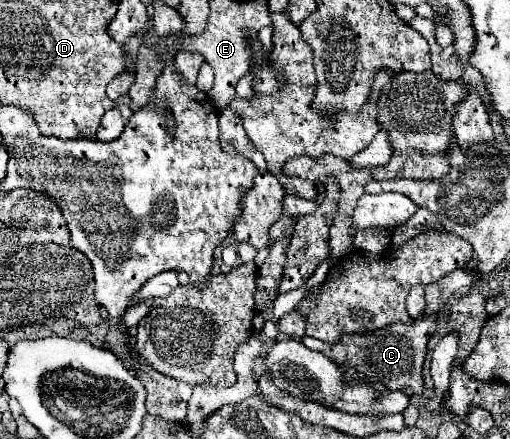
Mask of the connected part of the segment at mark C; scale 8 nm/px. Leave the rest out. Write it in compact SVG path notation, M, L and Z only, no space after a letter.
M457 269L457 271L441 277L433 285L425 287L427 289L425 315L423 315L423 319L415 319L411 327L401 325L401 323L391 323L383 329L375 329L371 333L365 333L365 335L357 335L357 333L343 335L333 345L325 345L321 341L315 341L311 349L321 349L337 365L347 363L351 369L365 375L367 381L383 383L391 391L411 389L413 395L421 395L423 389L425 389L423 387L423 361L425 361L425 353L427 353L427 341L437 331L437 317L441 313L441 307L445 307L449 303L451 295L455 295L457 289L469 287L473 283L475 283L475 279L473 279L471 273L467 273L465 269Z

